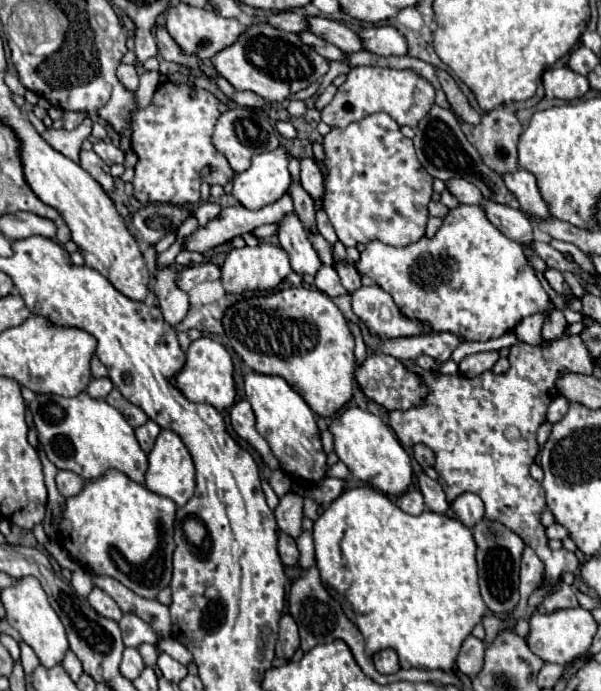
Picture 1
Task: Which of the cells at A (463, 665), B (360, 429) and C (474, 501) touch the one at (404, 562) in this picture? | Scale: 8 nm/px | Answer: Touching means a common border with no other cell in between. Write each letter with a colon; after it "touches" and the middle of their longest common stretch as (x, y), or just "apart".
A: touches (459, 649)
B: touches (380, 491)
C: touches (462, 522)

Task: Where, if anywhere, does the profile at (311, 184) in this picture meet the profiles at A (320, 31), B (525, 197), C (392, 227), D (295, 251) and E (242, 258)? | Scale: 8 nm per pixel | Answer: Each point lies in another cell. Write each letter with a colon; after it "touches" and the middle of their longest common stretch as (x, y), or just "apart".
A: apart
B: apart
C: touches (324, 187)
D: apart
E: apart

